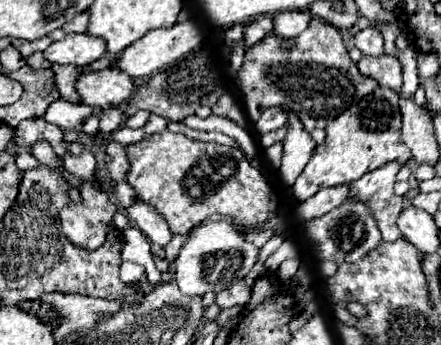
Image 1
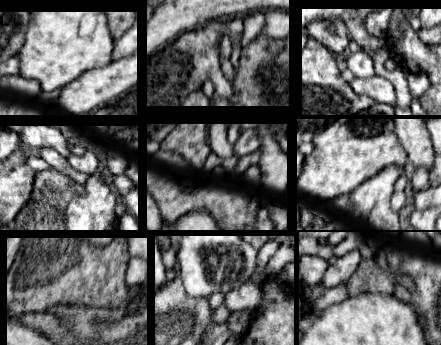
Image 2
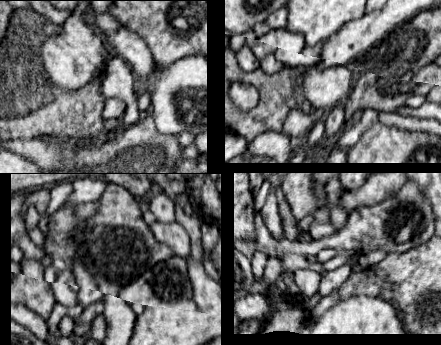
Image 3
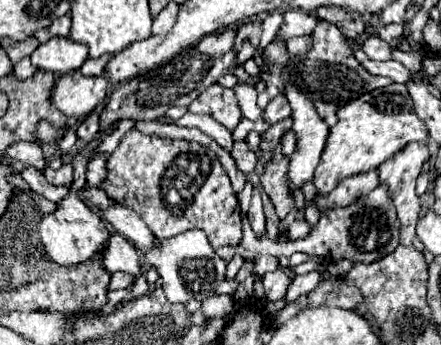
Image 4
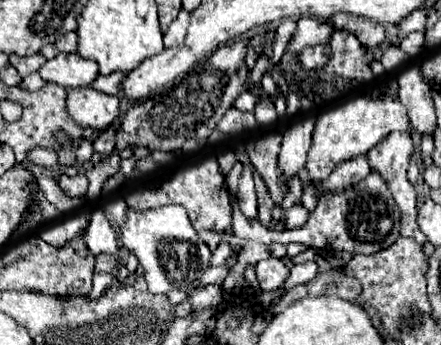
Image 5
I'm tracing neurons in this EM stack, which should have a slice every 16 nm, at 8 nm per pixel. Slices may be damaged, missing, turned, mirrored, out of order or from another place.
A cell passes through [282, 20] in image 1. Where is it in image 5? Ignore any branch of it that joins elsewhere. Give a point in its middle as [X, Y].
[311, 31]

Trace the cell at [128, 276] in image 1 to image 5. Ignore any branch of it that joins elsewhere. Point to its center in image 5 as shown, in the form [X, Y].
[104, 263]

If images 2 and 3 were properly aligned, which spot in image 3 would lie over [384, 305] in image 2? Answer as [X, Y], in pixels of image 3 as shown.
[369, 304]

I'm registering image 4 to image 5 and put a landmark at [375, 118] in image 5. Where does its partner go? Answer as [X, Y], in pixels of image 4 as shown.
[393, 129]

